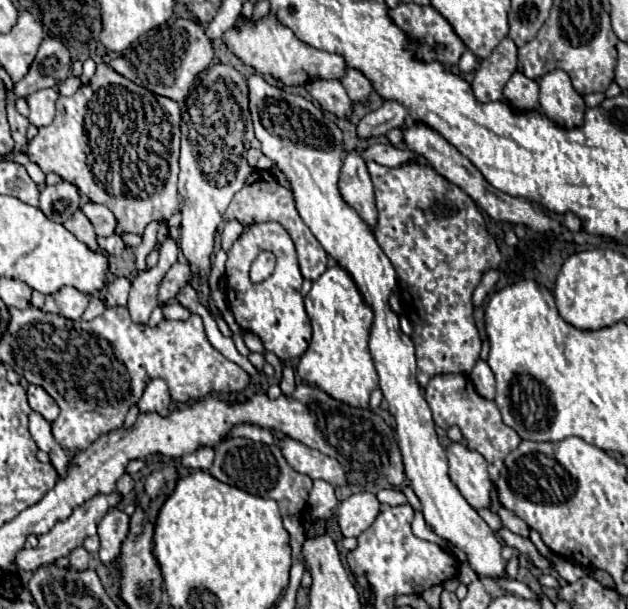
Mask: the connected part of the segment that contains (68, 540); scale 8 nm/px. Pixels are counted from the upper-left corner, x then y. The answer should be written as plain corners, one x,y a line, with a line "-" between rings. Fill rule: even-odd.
110,493
110,495
104,495
104,497
94,497
92,501
88,501
88,505
82,505
80,509
76,509
76,513
72,513
72,517
68,517
66,521
60,521
56,523
56,527
46,533
44,537
38,537
38,547
36,549
22,549
18,555
16,555
16,565
20,569
28,569
28,571
34,571
38,567
44,567
44,565
50,565
54,559
62,557
62,555
68,555
72,549
80,547
82,541
90,535
96,533
96,525
100,521
100,517
104,517
104,513
108,511
108,505
116,505
120,501
120,495
118,493

